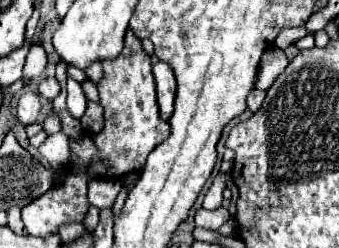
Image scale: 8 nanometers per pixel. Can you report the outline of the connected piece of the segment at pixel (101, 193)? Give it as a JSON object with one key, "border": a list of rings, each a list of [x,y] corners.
{"border":[[[119,179],[89,181],[89,201],[91,201],[93,207],[99,207],[99,209],[113,207],[119,191],[121,191],[121,181]]]}

